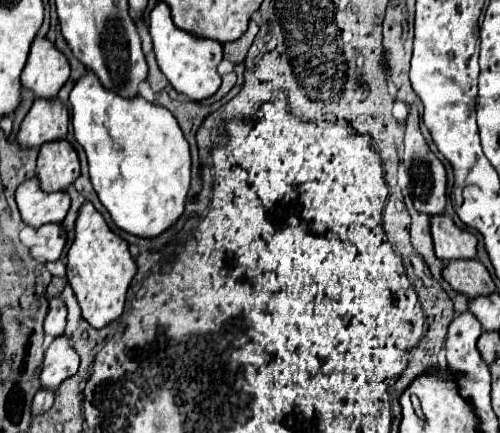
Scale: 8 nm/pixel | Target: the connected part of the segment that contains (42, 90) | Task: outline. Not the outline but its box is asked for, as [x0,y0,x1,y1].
[21,37,69,99]

